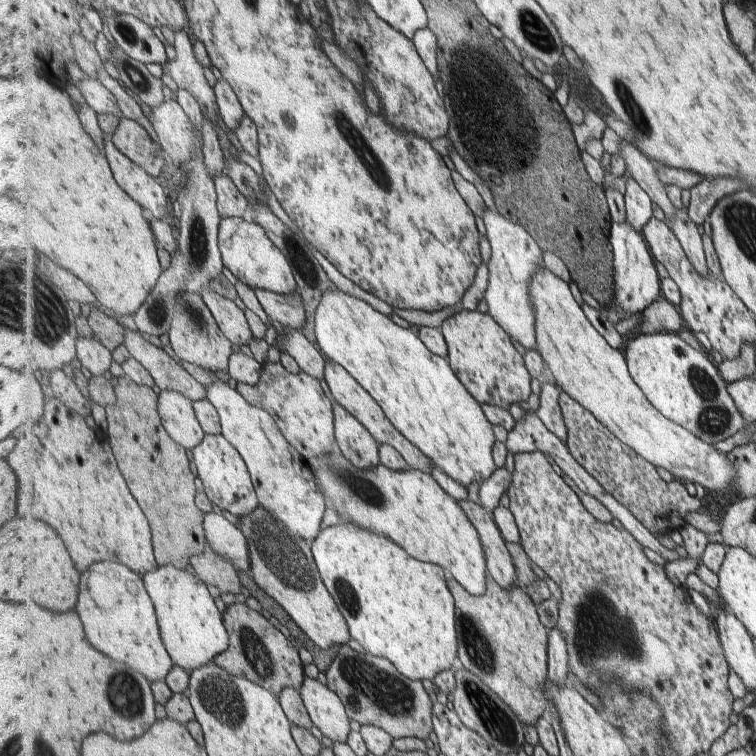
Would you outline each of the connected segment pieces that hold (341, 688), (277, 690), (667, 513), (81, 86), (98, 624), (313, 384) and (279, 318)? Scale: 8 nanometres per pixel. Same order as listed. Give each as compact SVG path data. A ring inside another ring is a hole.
M342 645L339 656L325 674L328 688L338 693L346 704L350 718L362 725L375 725L386 730L394 739L417 737L428 740L434 732L434 700L423 688L421 680L407 678L385 657L371 653L356 652L348 645ZM385 702L385 710L381 712Z
M233 602L223 613L230 634L230 647L214 658L215 663L233 676L247 677L264 686L278 698L287 687L301 690L307 678L305 668L299 650L287 636L283 636L282 628L273 626L261 612L249 608L246 603Z
M562 391L560 405L568 428L568 439L565 443L574 459L655 536L667 534L671 530L679 532L688 523L690 514L702 510L703 498L692 495L683 480L673 478L671 482L665 482L661 474L657 475L657 468L651 461L619 440L607 425L578 400L569 396L569 393Z
M86 75L83 76L81 81L74 85L80 90L85 100L87 100L95 112L99 114L112 114L115 117L123 118L122 108L119 106L117 97L105 88L103 83L99 81L90 80Z
M99 562L83 572L79 598L77 612L83 616L87 636L99 652L141 672L152 684L166 680L175 664L163 642L158 613L144 577L123 563Z
M265 362L258 385L241 384L239 392L255 406L264 408L274 416L287 440L302 456L321 456L337 446L336 420L333 400L325 394L321 382L300 370L297 374L287 372L280 363Z
M252 289L272 324L281 324L289 329L301 330L301 328L305 328L305 324L307 324L307 309L302 294L295 291L290 295L280 295L265 289Z

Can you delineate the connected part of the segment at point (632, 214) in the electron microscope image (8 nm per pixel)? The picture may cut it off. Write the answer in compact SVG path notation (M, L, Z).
M632 178L627 181L625 196L627 220L637 232L642 233L647 223L654 217L653 200Z

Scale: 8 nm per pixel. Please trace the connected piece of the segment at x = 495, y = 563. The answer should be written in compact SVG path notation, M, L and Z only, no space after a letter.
M468 499L460 501L467 518L476 526L484 552L489 574L503 587L517 584L516 566L507 543L497 528L493 515L485 511L479 504Z

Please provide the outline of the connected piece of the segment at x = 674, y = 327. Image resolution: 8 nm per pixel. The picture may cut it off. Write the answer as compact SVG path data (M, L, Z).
M661 296L651 307L646 308L638 327L629 331L626 338L630 341L639 335L679 333L683 328L686 328L685 319L677 301Z

